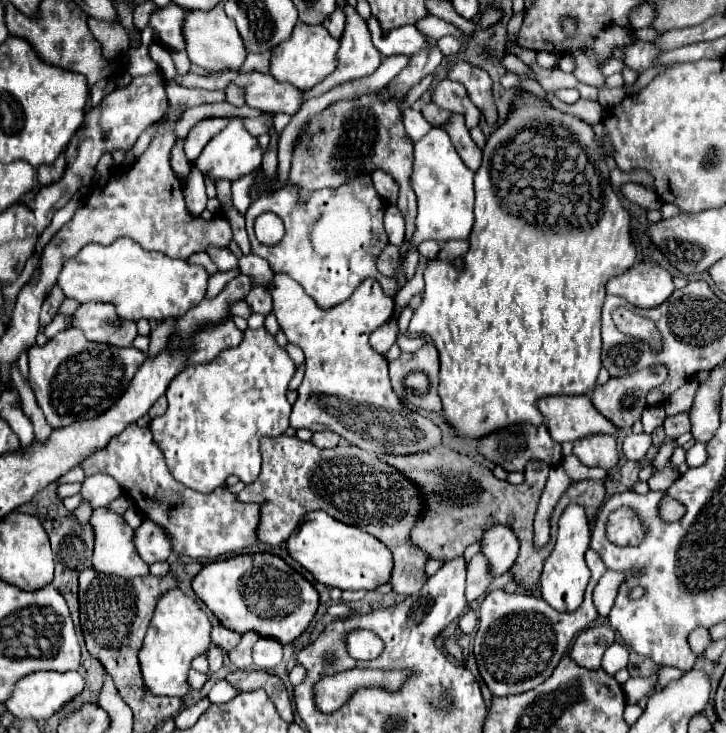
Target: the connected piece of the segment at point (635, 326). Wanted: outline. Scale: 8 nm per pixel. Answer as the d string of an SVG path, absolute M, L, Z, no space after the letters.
M622 306L612 312L612 320L620 332L648 342L652 346L652 350L662 350L662 336L652 320L642 318Z

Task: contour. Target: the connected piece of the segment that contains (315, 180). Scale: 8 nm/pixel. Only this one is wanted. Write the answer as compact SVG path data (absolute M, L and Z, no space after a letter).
M426 46L422 52L416 52L416 56L410 56L408 66L390 82L390 88L394 88L398 94L390 102L380 102L376 96L360 96L354 100L342 100L328 106L322 116L316 116L310 120L310 130L314 132L314 142L306 148L298 148L292 158L292 170L288 184L298 184L302 192L318 190L318 188L338 188L348 178L370 174L374 170L384 170L394 176L394 180L400 186L400 198L398 208L406 220L406 238L414 236L416 230L416 196L410 188L410 172L412 172L412 140L404 132L402 124L402 110L400 110L400 98L408 92L410 86L420 82L426 74L432 74L436 66L442 62L442 52L438 46Z

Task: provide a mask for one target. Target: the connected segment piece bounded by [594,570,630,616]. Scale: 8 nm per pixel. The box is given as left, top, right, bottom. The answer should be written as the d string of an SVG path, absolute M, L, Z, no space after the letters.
M608 570L606 576L600 578L600 582L598 582L596 588L594 588L594 606L598 608L598 614L600 614L600 616L608 616L608 612L610 612L614 600L616 600L616 594L618 594L620 584L622 584L628 576L630 576L628 572Z

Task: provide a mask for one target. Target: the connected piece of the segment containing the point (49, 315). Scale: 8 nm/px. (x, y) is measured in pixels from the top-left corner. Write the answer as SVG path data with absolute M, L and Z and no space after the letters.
M52 286L52 290L48 292L48 296L44 298L42 312L40 312L40 324L42 324L42 326L50 324L50 320L56 316L56 312L58 312L58 308L60 308L60 304L62 304L64 298L66 298L66 296L62 294L62 290L60 290L58 286Z

